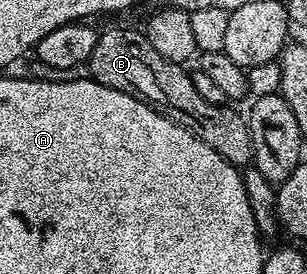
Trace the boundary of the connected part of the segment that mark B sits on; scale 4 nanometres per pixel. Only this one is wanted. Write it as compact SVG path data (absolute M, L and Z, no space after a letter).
M102 29L89 57L88 70L88 77L92 81L145 102L153 110L159 111L164 118L179 123L195 136L199 136L203 144L211 144L211 148L215 148L215 152L219 152L219 156L223 156L223 160L227 160L232 166L245 168L252 163L253 141L248 121L242 115L240 118L235 111L228 110L228 105L216 106L203 100L203 96L195 92L192 73L180 62L163 60L163 56L159 56L159 52L151 48L140 29Z

